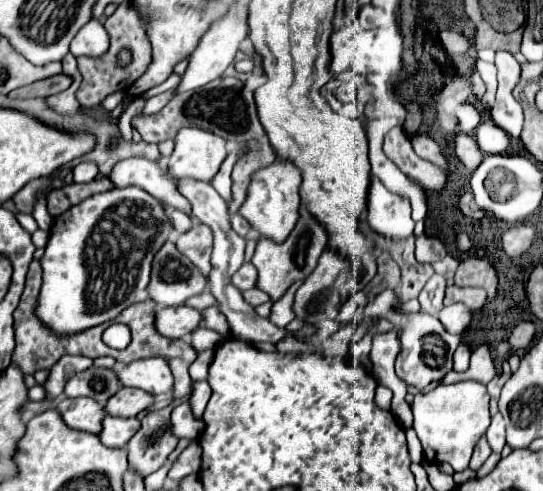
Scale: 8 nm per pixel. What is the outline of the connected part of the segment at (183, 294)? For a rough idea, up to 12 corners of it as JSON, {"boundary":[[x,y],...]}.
{"boundary":[[170,240],[154,254],[148,292],[184,304],[208,280]]}

